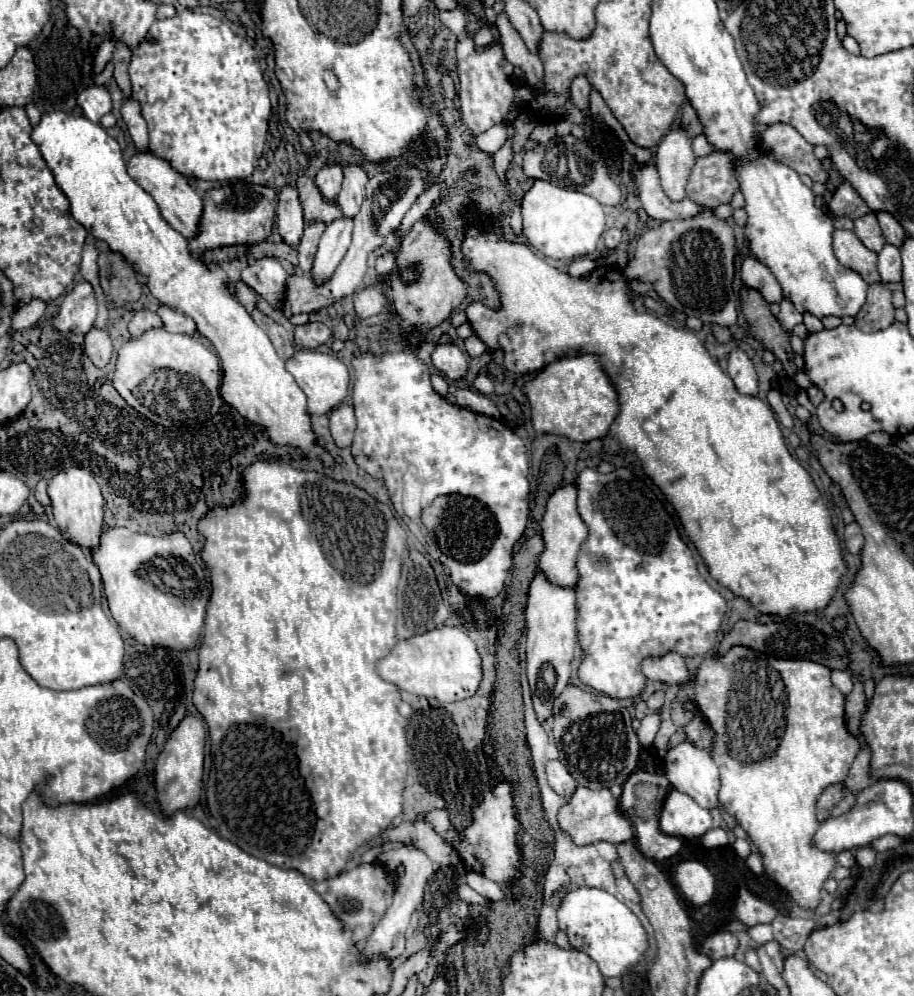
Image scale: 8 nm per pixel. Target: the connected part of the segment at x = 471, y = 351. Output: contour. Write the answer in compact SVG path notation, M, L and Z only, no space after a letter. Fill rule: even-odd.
M472 334L465 340L465 349L471 357L477 357L487 350L487 346L477 335Z

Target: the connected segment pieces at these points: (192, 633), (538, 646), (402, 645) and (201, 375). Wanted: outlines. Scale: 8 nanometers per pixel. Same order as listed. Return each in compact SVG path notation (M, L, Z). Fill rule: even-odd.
M125 527L107 529L101 535L99 549L93 551L93 561L101 571L113 619L123 631L141 645L183 651L195 647L211 587L205 577L205 565L181 531L149 535ZM149 605L155 609L149 609Z
M537 573L527 599L527 679L531 687L537 721L545 723L553 715L553 701L567 687L571 675L571 661L575 651L575 591L555 587Z
M447 625L435 627L433 631L405 641L397 641L391 655L377 663L377 671L383 679L395 683L401 691L409 691L427 699L435 697L447 703L463 701L475 695L483 679L481 657L475 649L475 641L459 627Z
M151 329L139 339L131 339L119 349L117 369L113 377L113 385L117 393L141 415L159 423L163 427L195 427L219 413L223 399L219 395L219 357L211 342L198 331L192 336L181 333L169 333L167 329Z

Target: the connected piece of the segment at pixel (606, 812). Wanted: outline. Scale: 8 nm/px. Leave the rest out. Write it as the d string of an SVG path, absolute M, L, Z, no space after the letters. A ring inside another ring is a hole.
M577 787L577 791L559 811L559 827L575 841L575 845L581 845L581 847L597 841L609 841L617 845L633 839L633 827L629 819L623 815L623 811L619 809L619 801L611 795L609 789L593 791L587 787Z

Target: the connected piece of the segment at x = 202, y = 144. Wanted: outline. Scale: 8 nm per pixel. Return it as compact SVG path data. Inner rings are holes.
M181 9L175 17L171 19L163 19L163 21L155 21L149 29L147 39L143 39L139 43L139 47L133 51L131 55L131 63L129 63L129 77L131 77L131 85L133 85L133 97L141 103L141 111L143 117L147 121L149 127L149 149L155 155L163 155L171 167L175 167L175 171L193 177L193 179L203 179L203 181L225 181L225 179L245 179L249 177L255 167L259 165L259 159L263 155L265 149L265 137L267 137L267 121L271 115L271 103L269 103L269 87L263 79L263 73L259 69L257 63L257 53L255 49L239 35L235 35L231 31L231 27L211 15L203 15L203 13L195 13L191 9Z

